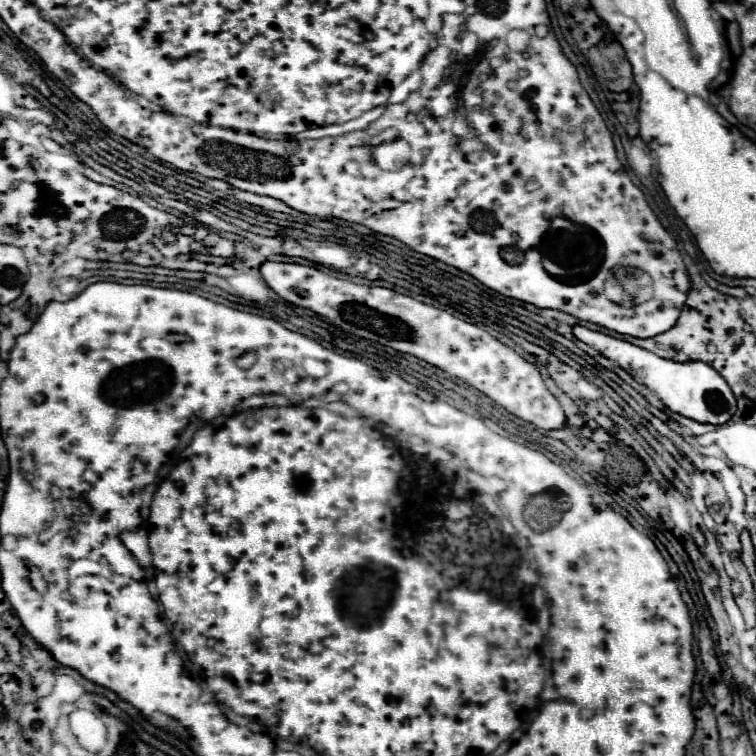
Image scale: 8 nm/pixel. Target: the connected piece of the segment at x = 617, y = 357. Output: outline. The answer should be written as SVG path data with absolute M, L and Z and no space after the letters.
M576 325L572 329L574 337L592 345L594 349L598 349L604 357L616 361L624 371L628 371L638 383L646 385L650 391L654 391L658 395L658 399L674 413L680 413L684 417L690 417L694 421L700 423L712 423L712 425L724 425L732 419L734 411L736 411L736 399L728 387L728 383L706 363L702 361L686 361L686 363L678 363L678 361L668 361L662 359L658 355L654 355L652 351L646 351L642 347L636 347L628 341L622 339L614 339L610 335L604 335L600 331L592 331L586 329L582 325Z

